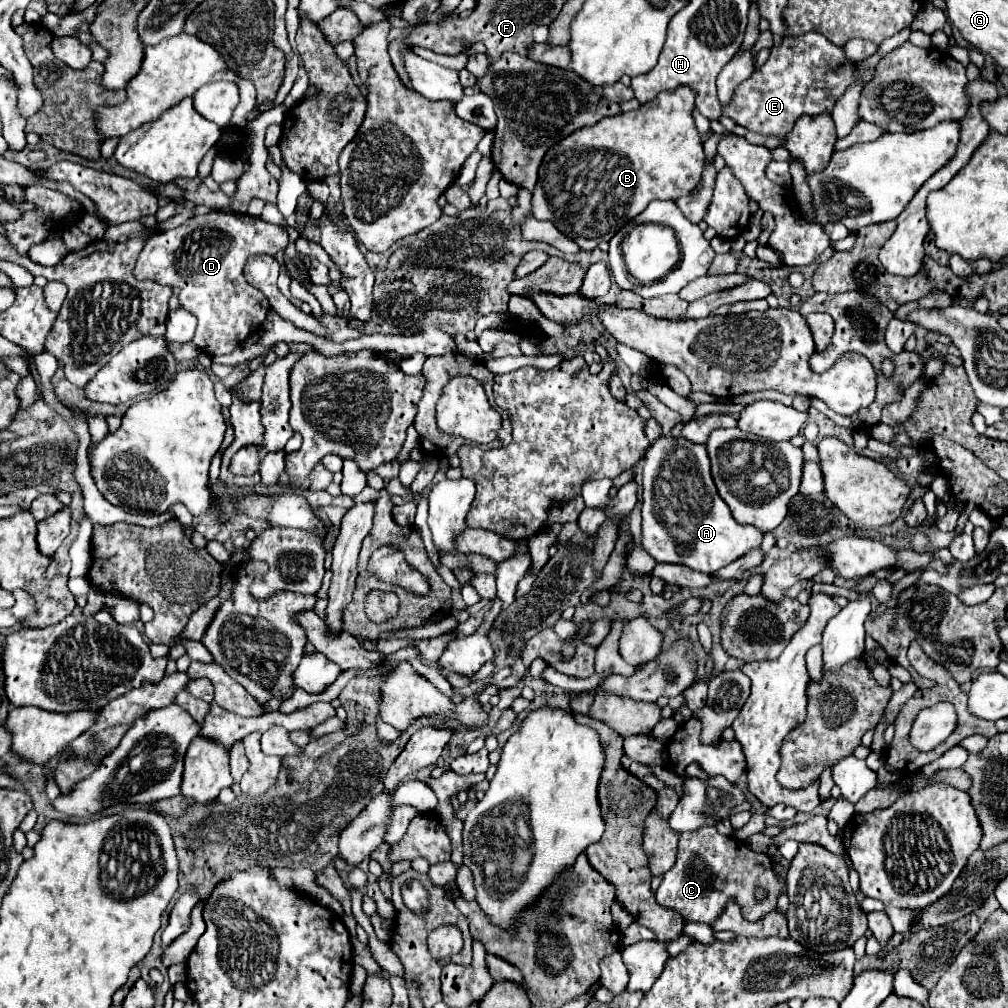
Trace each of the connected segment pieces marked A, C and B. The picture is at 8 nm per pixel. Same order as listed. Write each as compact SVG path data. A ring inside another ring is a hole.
M670 435L650 445L644 463L642 545L658 563L678 563L694 571L714 573L712 567L720 569L758 549L762 539L764 533L754 525L738 523L718 495L704 445Z
M702 827L698 831L686 831L680 835L678 861L664 875L660 887L656 889L656 901L664 907L680 911L684 921L700 921L710 925L718 917L726 901L734 897L742 907L742 915L750 921L756 921L776 907L780 889L782 887L776 879L768 855L754 853L746 843L734 837L720 835L716 827ZM756 887L764 887L768 891L762 901L756 899Z
M686 85L676 87L674 91L662 91L654 101L642 103L640 109L604 117L596 125L578 129L558 145L550 147L540 165L540 181L532 191L534 217L552 221L566 237L578 243L580 249L592 251L602 241L610 241L618 229L630 223L654 199L676 201L678 197L688 195L698 185L706 163L702 141L692 117L692 111L696 107L694 95L696 93ZM592 193L594 205L588 203Z

